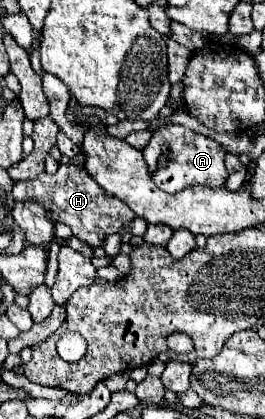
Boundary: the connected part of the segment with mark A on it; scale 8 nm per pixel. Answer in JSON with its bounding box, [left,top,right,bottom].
[143,123,227,193]

